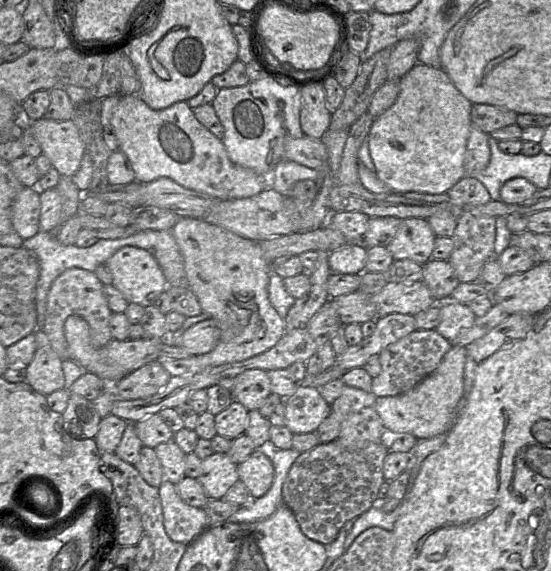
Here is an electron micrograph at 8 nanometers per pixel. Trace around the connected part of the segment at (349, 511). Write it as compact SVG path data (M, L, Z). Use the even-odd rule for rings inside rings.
M336 439L301 453L283 482L282 503L293 512L302 533L329 545L348 520L356 519L373 505L379 503L385 512L394 510L407 492L410 473L407 470L389 482L386 497L377 502L379 488L385 481L383 465L388 452L388 442L370 442L360 449L347 449Z

